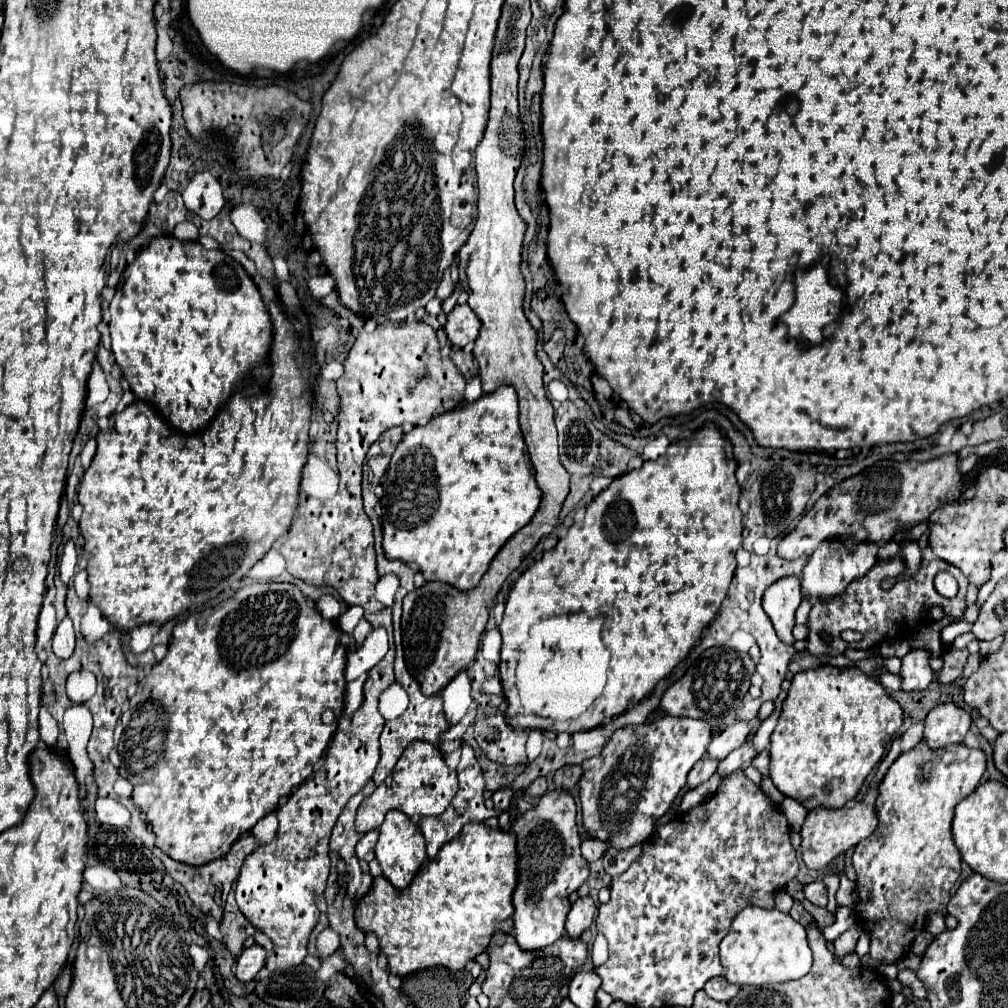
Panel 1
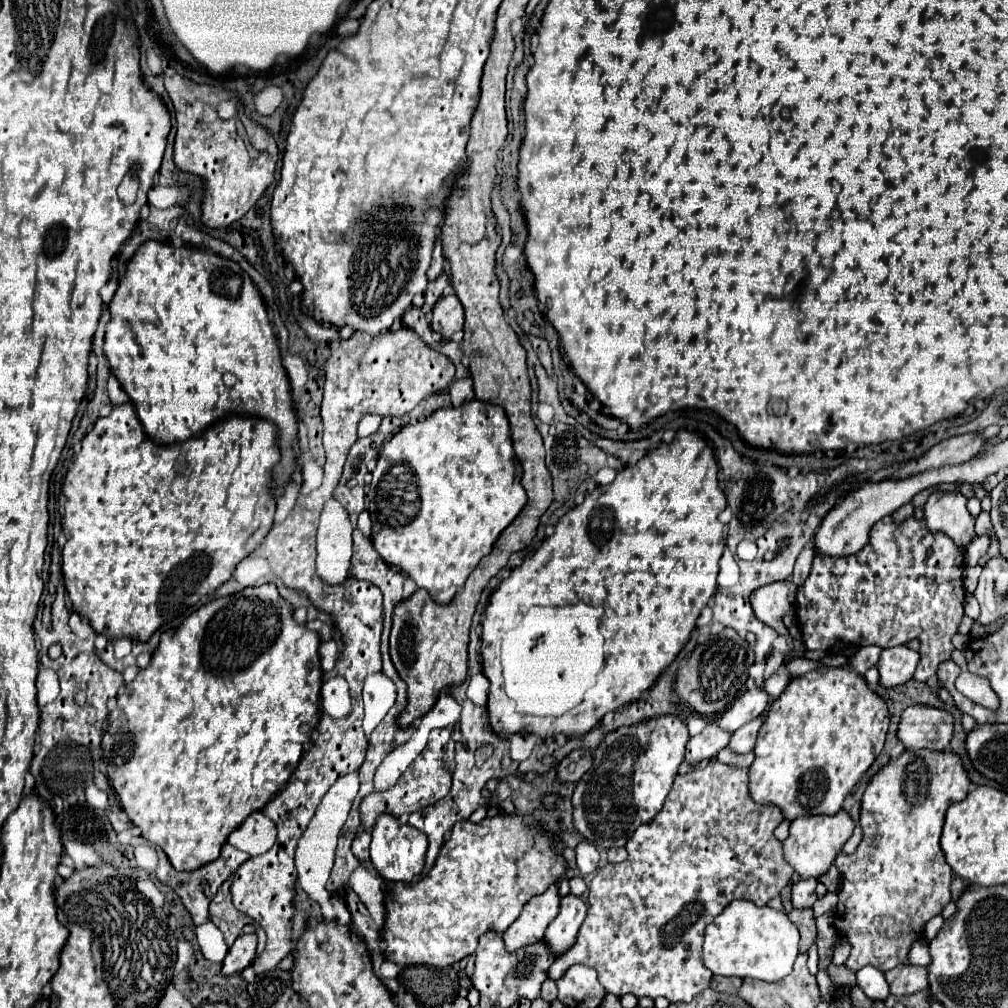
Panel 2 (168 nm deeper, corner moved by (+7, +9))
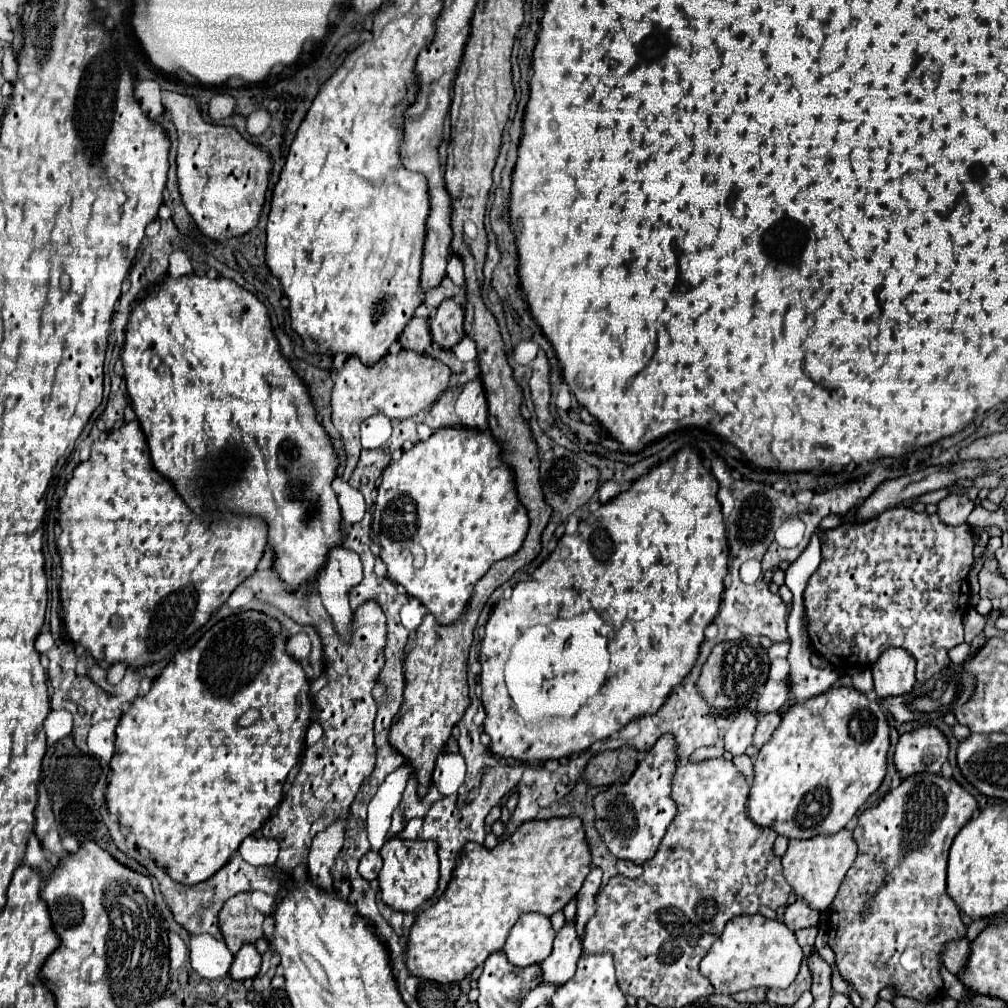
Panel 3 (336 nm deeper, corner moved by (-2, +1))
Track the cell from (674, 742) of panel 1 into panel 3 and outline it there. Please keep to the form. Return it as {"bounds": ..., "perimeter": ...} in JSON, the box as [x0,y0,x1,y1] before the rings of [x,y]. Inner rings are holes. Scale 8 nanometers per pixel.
{"bounds":[595,735,677,865],"perimeter":[[[663,735],[659,743],[639,761],[635,773],[623,785],[611,785],[605,793],[595,797],[597,821],[595,827],[603,837],[605,845],[617,859],[627,859],[637,865],[651,859],[677,813],[677,805],[671,799],[671,779],[677,767],[675,739]]]}

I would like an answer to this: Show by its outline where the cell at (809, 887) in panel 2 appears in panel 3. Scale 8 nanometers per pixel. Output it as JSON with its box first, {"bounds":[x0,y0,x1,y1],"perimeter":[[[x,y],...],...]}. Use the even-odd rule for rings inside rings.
{"bounds":[783,899,819,929],"perimeter":[[[797,899],[785,909],[785,919],[783,923],[791,929],[805,929],[805,927],[815,927],[819,923],[819,911],[811,909],[803,899]]]}

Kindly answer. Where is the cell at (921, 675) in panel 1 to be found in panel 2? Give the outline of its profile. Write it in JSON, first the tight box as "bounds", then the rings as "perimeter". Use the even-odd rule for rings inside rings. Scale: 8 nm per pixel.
{"bounds":[876,645,920,689],"perimeter":[[[904,645],[884,649],[880,655],[880,661],[876,665],[880,671],[880,685],[890,689],[890,687],[910,681],[916,671],[918,659],[920,659],[918,653]]]}

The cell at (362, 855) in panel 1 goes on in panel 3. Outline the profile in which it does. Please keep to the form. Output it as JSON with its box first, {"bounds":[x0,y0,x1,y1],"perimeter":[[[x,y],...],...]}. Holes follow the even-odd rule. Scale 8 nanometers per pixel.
{"bounds":[359,851,381,881],"perimeter":[[[369,851],[367,855],[363,855],[359,863],[359,875],[365,881],[375,881],[379,871],[381,871],[381,855],[377,851]]]}

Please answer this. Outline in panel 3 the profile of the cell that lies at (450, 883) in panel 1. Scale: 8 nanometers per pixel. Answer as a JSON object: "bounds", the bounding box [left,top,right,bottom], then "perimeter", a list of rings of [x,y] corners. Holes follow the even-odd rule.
{"bounds":[407,817,591,983],"perimeter":[[[553,817],[553,819],[543,819],[543,821],[527,821],[523,823],[511,837],[507,837],[505,841],[501,841],[501,845],[493,847],[493,849],[485,849],[483,845],[479,843],[467,843],[463,853],[461,853],[461,865],[453,871],[453,879],[447,887],[447,891],[441,895],[441,899],[429,907],[427,911],[423,911],[413,927],[411,927],[411,937],[409,937],[409,945],[407,945],[407,969],[417,975],[417,977],[423,977],[423,979],[429,979],[429,981],[435,981],[435,983],[455,983],[455,981],[461,981],[465,979],[477,965],[485,963],[485,959],[495,953],[495,951],[501,951],[507,935],[509,935],[509,929],[517,923],[517,919],[523,915],[523,913],[541,913],[541,915],[547,915],[551,917],[553,913],[561,911],[575,895],[577,891],[581,889],[585,877],[589,875],[591,871],[591,849],[589,849],[589,843],[587,843],[587,837],[585,837],[585,829],[583,829],[583,821],[581,817]]]}

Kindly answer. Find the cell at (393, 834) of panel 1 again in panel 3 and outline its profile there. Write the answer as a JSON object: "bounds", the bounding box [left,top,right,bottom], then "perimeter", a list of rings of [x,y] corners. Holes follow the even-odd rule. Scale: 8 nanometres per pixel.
{"bounds":[377,837,439,913],"perimeter":[[[395,837],[395,839],[389,839],[379,853],[383,857],[383,869],[377,881],[379,881],[381,899],[385,901],[385,905],[389,905],[393,911],[409,913],[433,897],[433,893],[437,891],[437,881],[439,881],[437,843],[419,841],[419,839],[401,841]]]}

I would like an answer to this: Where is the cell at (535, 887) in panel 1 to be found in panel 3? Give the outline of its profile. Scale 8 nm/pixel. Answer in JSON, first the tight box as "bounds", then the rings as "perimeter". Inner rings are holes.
{"bounds":[503,913,555,967],"perimeter":[[[527,913],[511,929],[503,953],[515,967],[527,967],[541,963],[551,955],[555,931],[549,917],[539,913]]]}

